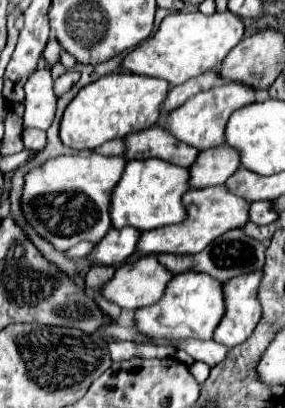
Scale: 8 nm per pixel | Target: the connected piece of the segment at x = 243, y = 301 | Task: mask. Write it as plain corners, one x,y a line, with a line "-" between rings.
245,274
245,278
233,278
233,282
225,284
225,318
221,326
217,326
213,340
233,348
245,342
255,330
261,308
257,302
257,286
261,282
261,274

